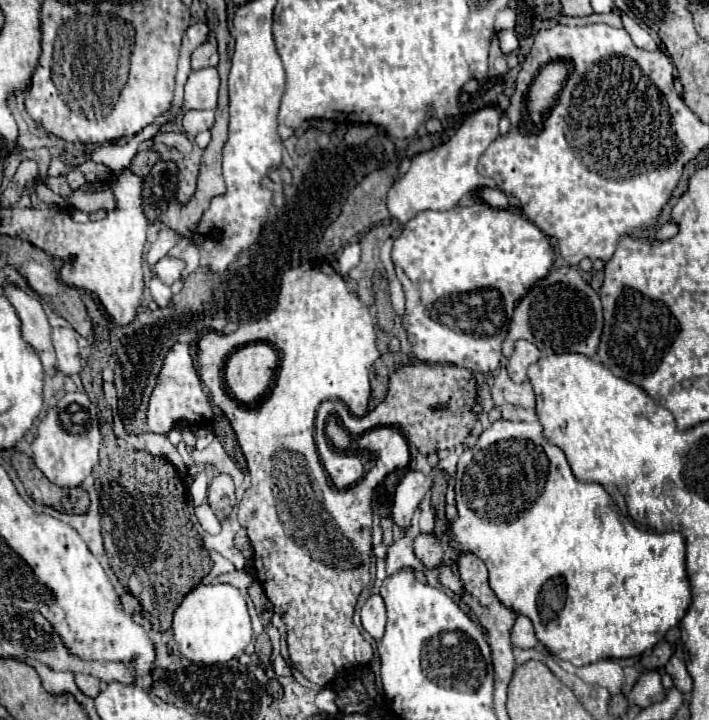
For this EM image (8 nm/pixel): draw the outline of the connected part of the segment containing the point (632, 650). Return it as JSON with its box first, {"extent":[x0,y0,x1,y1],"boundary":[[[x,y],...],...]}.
{"extent":[452,419,690,667],"boundary":[[[498,419],[492,423],[478,439],[478,443],[472,449],[466,449],[458,461],[458,475],[456,475],[456,507],[458,507],[458,521],[452,523],[454,533],[454,547],[460,551],[472,551],[478,555],[490,573],[490,587],[496,593],[496,597],[510,609],[514,609],[520,615],[526,615],[532,619],[538,641],[558,659],[564,659],[576,667],[596,663],[600,659],[624,659],[624,657],[636,657],[644,653],[646,649],[652,649],[670,627],[678,625],[684,617],[688,605],[690,605],[690,585],[686,577],[686,539],[682,533],[650,533],[638,529],[628,517],[622,519],[618,507],[614,505],[612,497],[600,483],[584,483],[578,481],[570,465],[566,461],[566,455],[560,447],[552,445],[544,433],[540,421],[526,423],[526,421],[508,421]]]}

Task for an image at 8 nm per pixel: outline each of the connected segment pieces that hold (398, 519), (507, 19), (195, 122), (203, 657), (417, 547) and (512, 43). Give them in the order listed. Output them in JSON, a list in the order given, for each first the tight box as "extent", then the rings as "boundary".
[{"extent":[392,471,426,533],"boundary":[[[408,471],[396,487],[392,507],[392,519],[398,527],[404,529],[404,533],[410,529],[412,515],[418,509],[424,495],[426,495],[426,475],[422,475],[420,471]]]},{"extent":[496,7,516,31],"boundary":[[[506,7],[496,15],[496,31],[502,29],[516,29],[516,11],[512,7]]]},{"extent":[182,109,214,135],"boundary":[[[204,109],[204,111],[186,111],[182,125],[188,135],[196,135],[200,131],[206,131],[214,125],[214,111]]]},{"extent":[174,583,252,663],"boundary":[[[228,583],[198,585],[192,589],[180,607],[174,611],[174,639],[180,653],[194,663],[228,663],[240,657],[246,645],[252,641],[252,623],[242,593]]]},{"extent":[414,533,444,569],"boundary":[[[428,533],[428,535],[418,535],[414,539],[414,553],[422,559],[422,563],[428,567],[428,569],[434,569],[442,563],[442,557],[444,557],[444,547],[442,543],[436,539],[434,533]]]},{"extent":[498,31,520,53],"boundary":[[[502,31],[498,33],[498,37],[500,37],[500,49],[504,53],[512,53],[520,47],[520,37],[516,31]]]}]

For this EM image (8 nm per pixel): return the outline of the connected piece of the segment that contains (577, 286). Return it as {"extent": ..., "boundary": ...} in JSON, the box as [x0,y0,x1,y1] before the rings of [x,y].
{"extent":[502,267,604,359],"boundary":[[[576,267],[552,269],[540,279],[526,297],[520,299],[510,321],[510,331],[502,343],[502,355],[510,357],[514,341],[538,335],[538,349],[548,353],[582,353],[592,359],[598,355],[598,343],[604,327],[602,305],[596,291],[582,279]]]}

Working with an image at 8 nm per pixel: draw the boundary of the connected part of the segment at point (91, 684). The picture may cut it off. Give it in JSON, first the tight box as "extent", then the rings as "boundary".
{"extent":[76,675,100,699],"boundary":[[[76,675],[76,685],[78,685],[78,689],[80,689],[84,695],[88,695],[88,697],[92,697],[92,699],[100,693],[100,681],[94,679],[92,675]]]}

